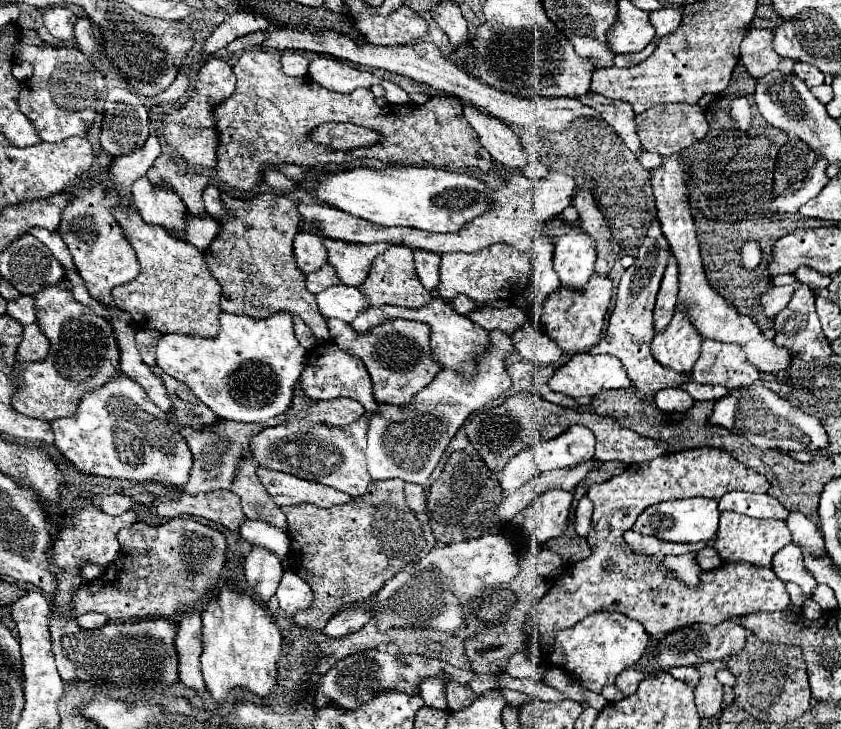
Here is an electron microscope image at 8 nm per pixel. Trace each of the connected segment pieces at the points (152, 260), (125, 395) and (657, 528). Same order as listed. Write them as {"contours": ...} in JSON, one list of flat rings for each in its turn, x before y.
{"contours":[[[132,197,126,207,114,209,114,217,142,265,142,271,130,283,112,289,114,303,132,317,138,329,214,337,218,333,222,289,206,267,204,251,174,239,160,225,142,221]],[[118,375,112,383,86,393,72,417,56,419,50,427,56,437,54,443,64,457,94,475,174,485,184,485,190,477,192,453,178,433,178,425,126,375]],[[678,499,678,501,666,501,666,503,656,503,654,507,648,507,634,523,634,531,644,533,644,535,654,535,664,541,674,541,674,543,700,543,700,541,710,541,714,539,718,531,718,501,716,499]]]}

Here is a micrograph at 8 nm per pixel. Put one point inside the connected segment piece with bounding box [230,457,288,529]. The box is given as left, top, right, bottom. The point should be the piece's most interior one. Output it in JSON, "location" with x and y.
{"location":[257,504]}

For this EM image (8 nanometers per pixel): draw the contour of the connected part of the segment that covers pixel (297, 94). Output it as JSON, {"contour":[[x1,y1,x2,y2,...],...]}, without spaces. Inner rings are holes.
{"contour":[[256,47,246,49,232,69,238,79,236,91,226,103,218,105,214,111,220,133,216,173,224,185,240,191,254,189,256,183,262,179,262,169,276,163,294,163,302,167,342,167,360,157,376,157,384,163,398,163,404,159,400,165,430,163,434,167,450,171,490,171,492,159,498,165,508,167,508,171,520,171,528,165,528,153,520,145,518,135,506,123,478,111,472,105,464,105,462,111,462,103,454,95,436,95,430,97,424,105,386,103,378,107,370,89,360,87,344,95,324,89,310,75,288,77,280,65,280,53],[328,121,354,123,372,129,380,133,380,143,372,147,358,147,352,151,320,147,318,143,308,139,308,135,318,125]]}

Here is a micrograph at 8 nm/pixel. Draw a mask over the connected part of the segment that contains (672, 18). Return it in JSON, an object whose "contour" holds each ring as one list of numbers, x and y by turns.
{"contour":[[662,7,662,9,654,11,654,13,650,13,650,23,656,29,656,35,664,37,664,35,672,33,680,25,680,17,682,17,680,9]]}

